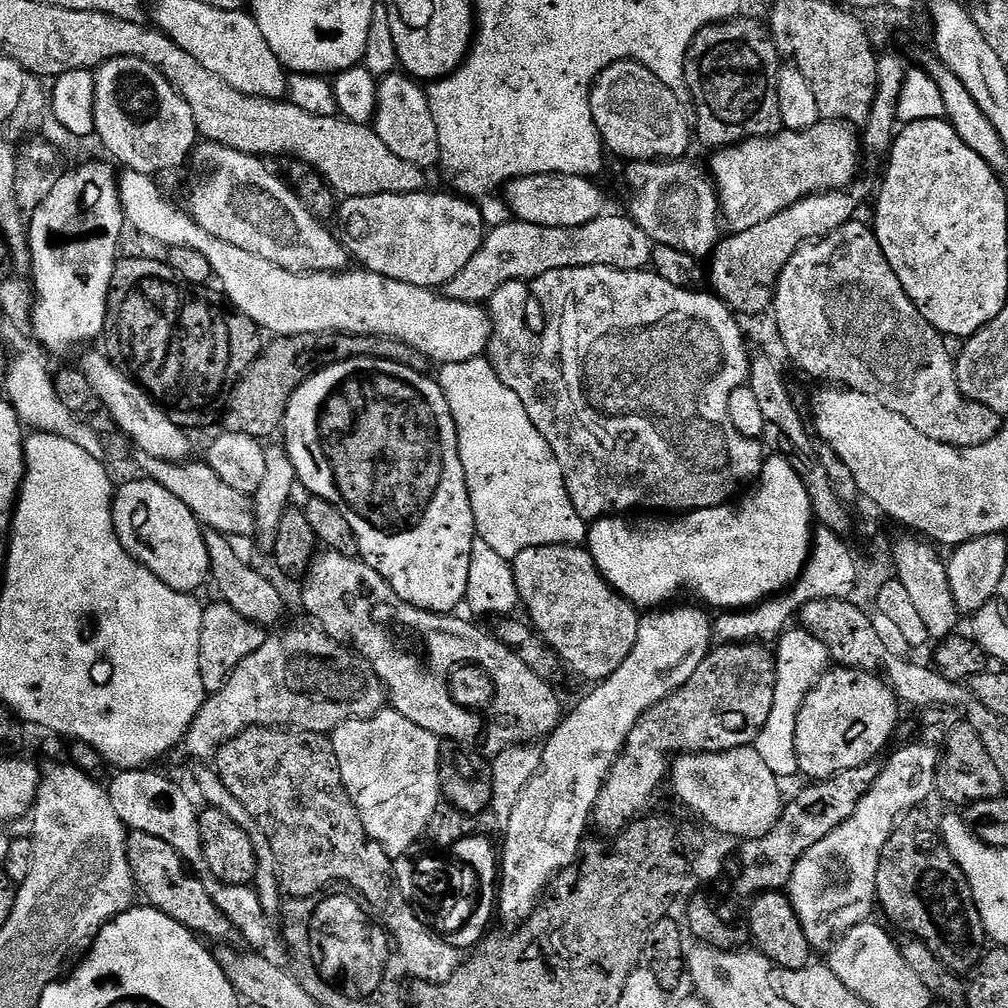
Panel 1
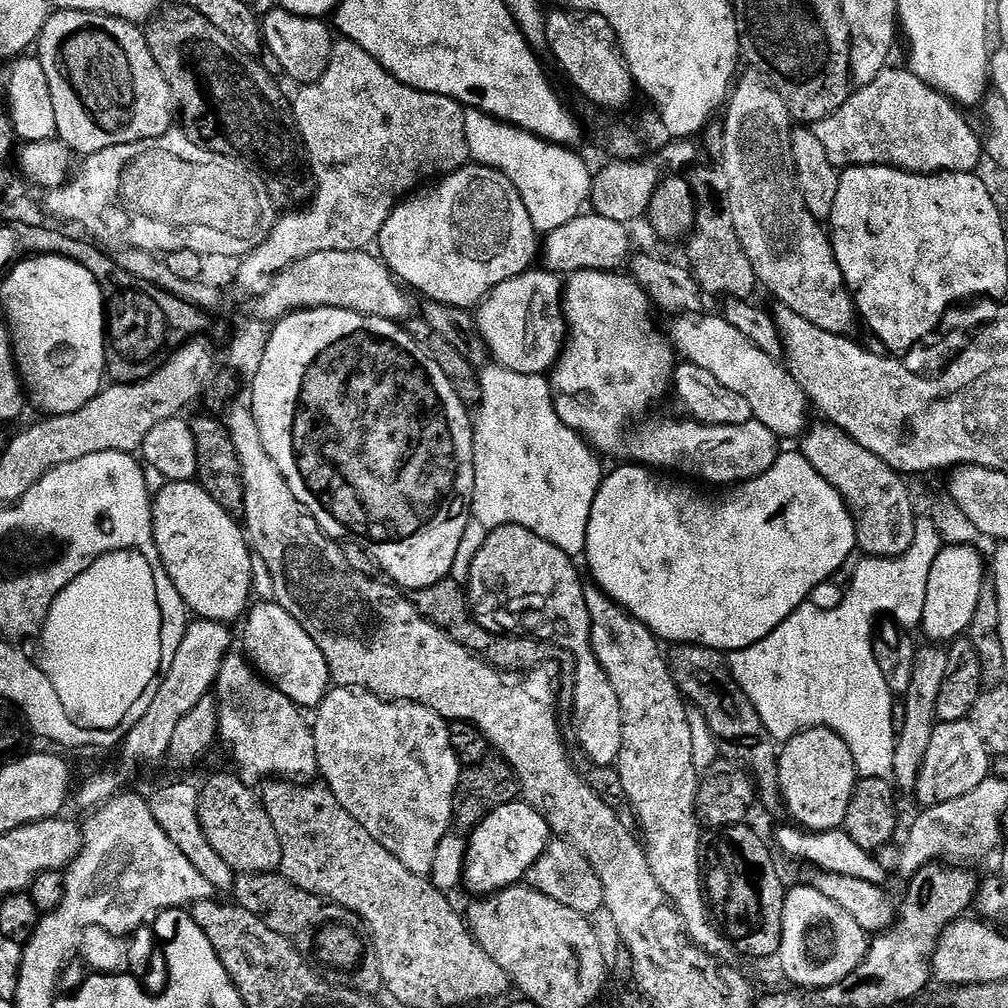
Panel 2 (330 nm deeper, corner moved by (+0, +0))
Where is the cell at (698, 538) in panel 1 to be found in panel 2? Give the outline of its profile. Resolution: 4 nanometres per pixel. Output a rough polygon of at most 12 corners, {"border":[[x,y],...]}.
{"border":[[799,451],[721,496],[621,463],[595,587],[669,645],[762,642],[857,551]]}

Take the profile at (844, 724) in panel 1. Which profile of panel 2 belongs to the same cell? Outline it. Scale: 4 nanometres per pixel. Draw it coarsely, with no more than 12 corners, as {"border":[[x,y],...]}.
{"border":[[829,728],[783,741],[780,799],[801,829],[843,829],[854,754]]}

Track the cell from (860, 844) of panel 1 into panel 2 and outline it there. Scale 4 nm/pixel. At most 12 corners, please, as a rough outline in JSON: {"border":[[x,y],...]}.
{"border":[[969,719],[937,723],[918,774],[921,805],[954,802],[990,775]]}

